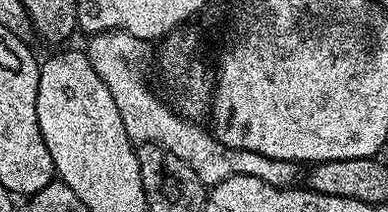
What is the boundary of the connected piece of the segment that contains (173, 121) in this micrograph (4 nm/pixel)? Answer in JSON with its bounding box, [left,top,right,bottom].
[84,30,302,188]

